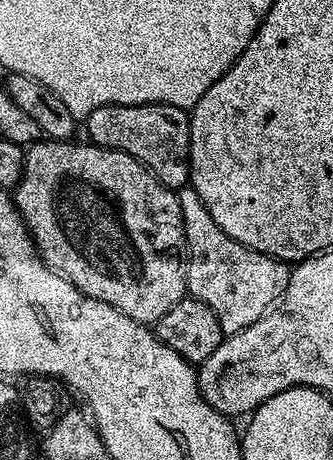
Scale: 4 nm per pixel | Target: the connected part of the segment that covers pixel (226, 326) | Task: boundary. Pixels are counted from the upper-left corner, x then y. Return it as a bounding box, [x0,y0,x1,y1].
[177,186,290,333]

